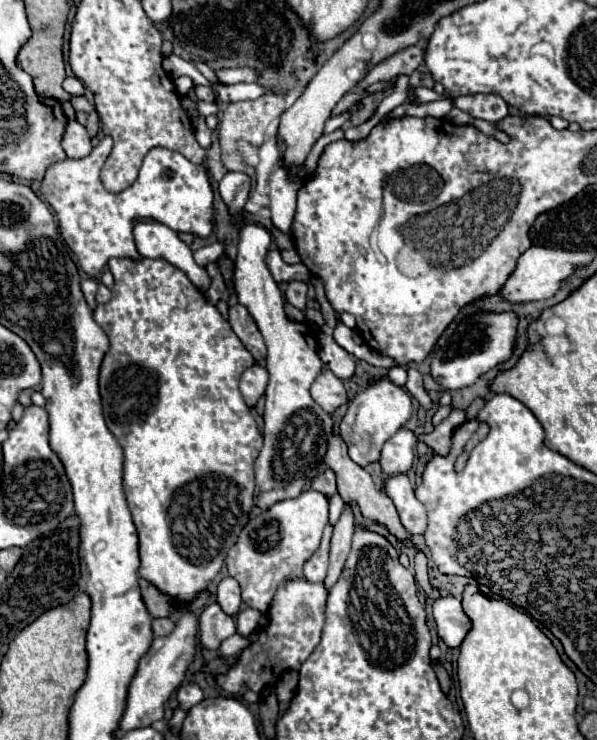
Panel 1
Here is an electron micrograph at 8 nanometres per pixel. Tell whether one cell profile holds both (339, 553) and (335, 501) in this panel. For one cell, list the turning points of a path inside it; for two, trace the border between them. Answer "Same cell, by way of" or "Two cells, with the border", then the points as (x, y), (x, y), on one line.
Two cells, with the border (333, 526), (335, 526), (337, 524), (337, 521), (341, 518), (341, 513), (345, 510), (346, 504)

